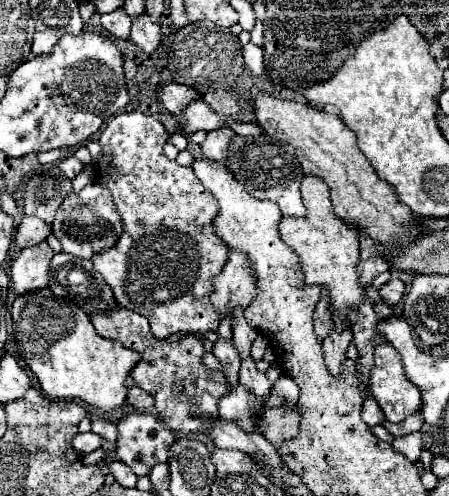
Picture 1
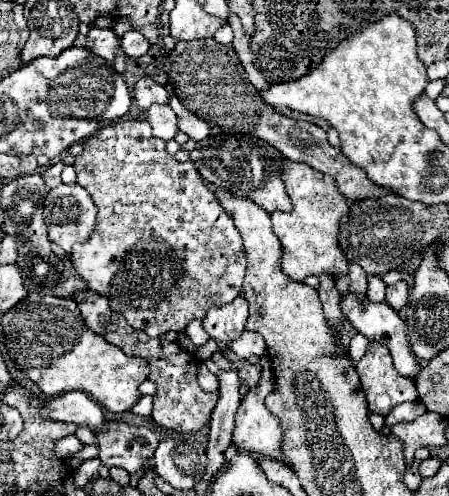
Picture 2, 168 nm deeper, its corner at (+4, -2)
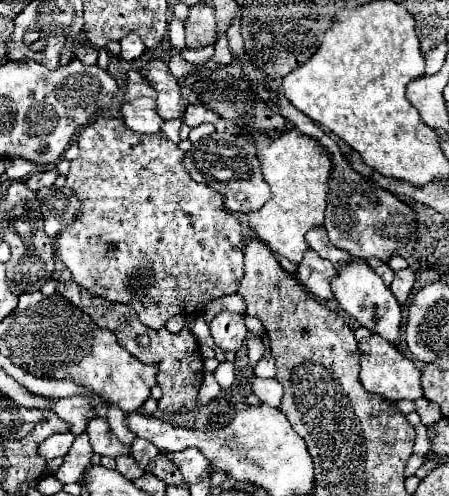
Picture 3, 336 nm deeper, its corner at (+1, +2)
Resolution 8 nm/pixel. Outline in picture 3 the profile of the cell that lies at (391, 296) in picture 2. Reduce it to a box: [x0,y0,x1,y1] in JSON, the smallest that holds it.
[389,268,415,304]

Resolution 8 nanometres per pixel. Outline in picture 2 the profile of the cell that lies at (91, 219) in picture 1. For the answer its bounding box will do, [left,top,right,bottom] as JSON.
[44,184,96,254]

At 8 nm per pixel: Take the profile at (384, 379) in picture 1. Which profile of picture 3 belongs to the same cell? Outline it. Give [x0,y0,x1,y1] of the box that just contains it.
[359,334,423,402]

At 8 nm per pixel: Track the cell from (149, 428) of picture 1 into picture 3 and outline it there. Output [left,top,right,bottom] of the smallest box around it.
[87,418,131,458]

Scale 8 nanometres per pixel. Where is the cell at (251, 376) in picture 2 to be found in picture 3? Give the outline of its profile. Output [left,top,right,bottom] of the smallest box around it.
[251,378,283,408]

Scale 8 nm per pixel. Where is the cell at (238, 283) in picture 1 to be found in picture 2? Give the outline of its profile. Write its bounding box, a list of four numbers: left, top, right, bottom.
[202,294,248,342]

